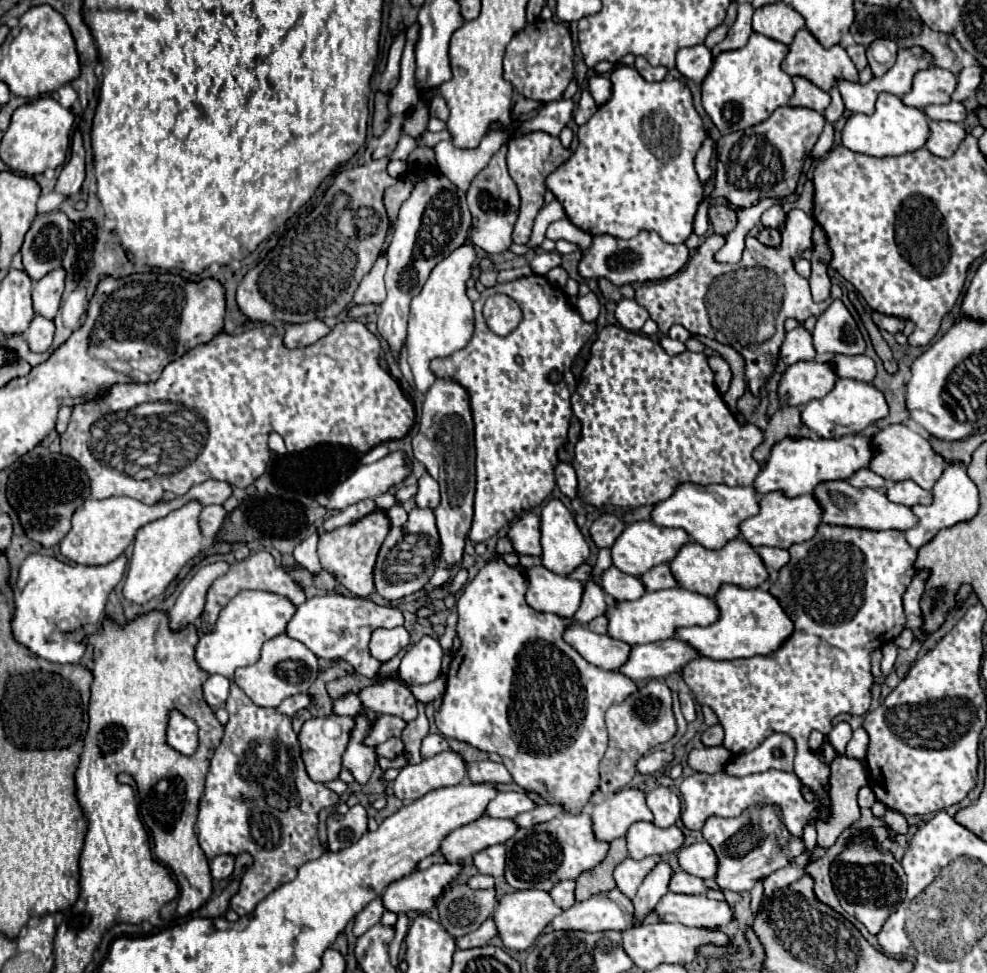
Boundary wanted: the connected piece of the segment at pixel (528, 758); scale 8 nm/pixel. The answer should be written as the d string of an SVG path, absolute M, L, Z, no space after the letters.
M499 557L465 585L457 599L461 647L453 655L441 707L435 711L435 725L445 737L465 741L485 753L495 751L511 761L513 767L507 769L519 787L539 793L549 803L561 803L569 813L581 813L599 787L599 761L607 749L603 715L611 705L633 695L637 687L629 677L611 675L587 663L561 637L573 619L533 611L525 603L525 591L527 579Z

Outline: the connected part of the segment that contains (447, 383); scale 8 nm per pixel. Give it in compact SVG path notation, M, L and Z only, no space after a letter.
M437 379L425 393L419 433L413 437L413 455L429 473L437 473L437 481L441 485L441 503L435 509L435 517L441 535L441 559L447 565L459 565L465 537L473 519L475 443L469 395L465 387L453 383L453 379Z

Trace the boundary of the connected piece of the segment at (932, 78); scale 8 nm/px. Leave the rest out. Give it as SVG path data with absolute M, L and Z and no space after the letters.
M931 65L927 69L917 71L917 75L913 77L911 91L905 93L901 101L917 109L923 109L931 103L937 103L937 105L949 103L951 93L955 91L955 85L957 85L957 77L951 71Z

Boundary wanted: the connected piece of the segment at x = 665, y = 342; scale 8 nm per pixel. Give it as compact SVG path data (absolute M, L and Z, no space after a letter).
M659 337L659 341L657 341L661 347L663 347L663 351L665 353L669 353L669 355L679 355L679 353L683 353L685 351L685 345L681 343L681 341L677 341L677 339L669 339L669 337Z

